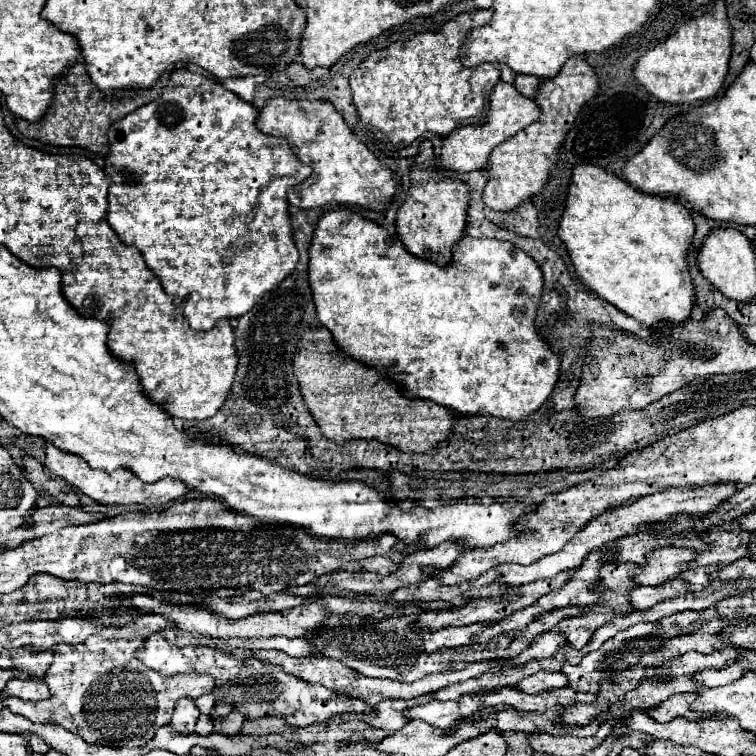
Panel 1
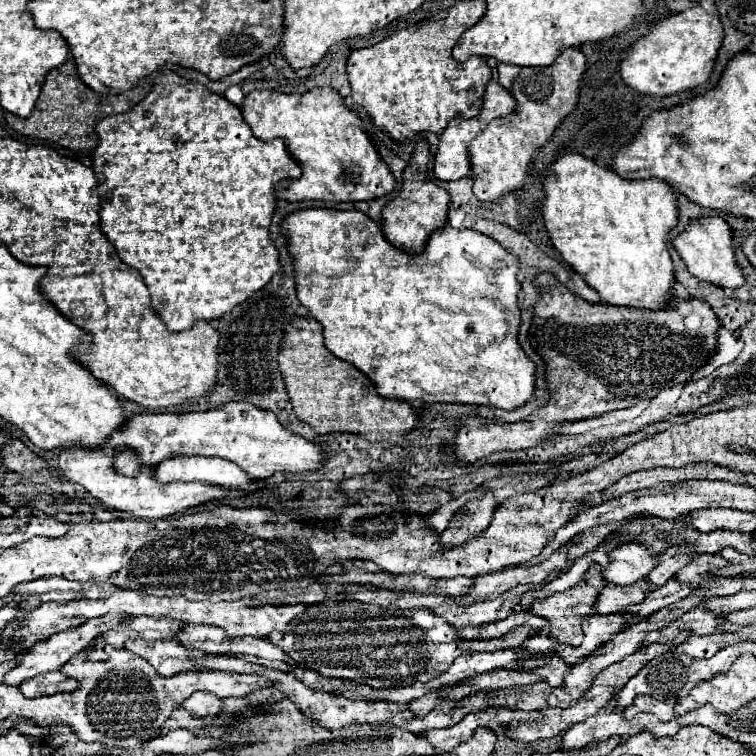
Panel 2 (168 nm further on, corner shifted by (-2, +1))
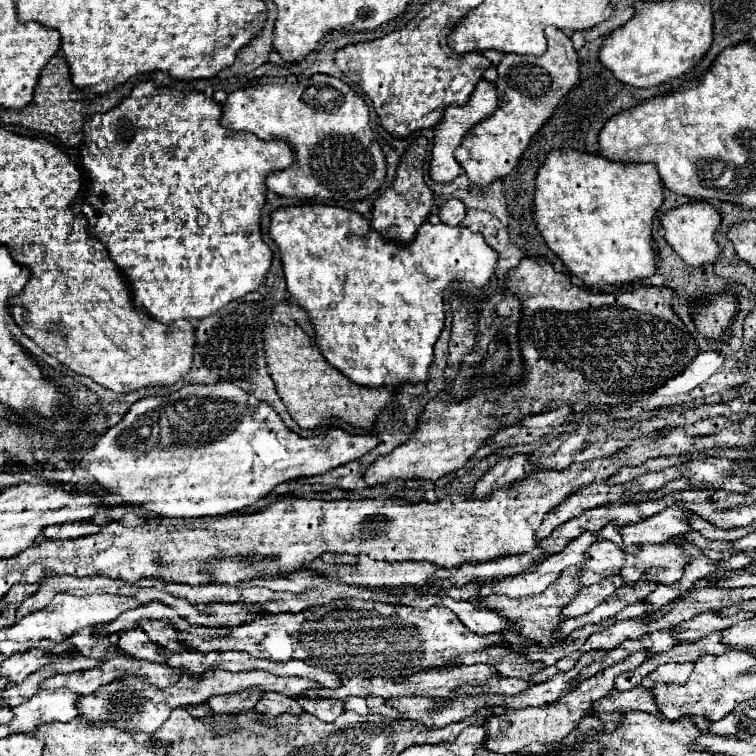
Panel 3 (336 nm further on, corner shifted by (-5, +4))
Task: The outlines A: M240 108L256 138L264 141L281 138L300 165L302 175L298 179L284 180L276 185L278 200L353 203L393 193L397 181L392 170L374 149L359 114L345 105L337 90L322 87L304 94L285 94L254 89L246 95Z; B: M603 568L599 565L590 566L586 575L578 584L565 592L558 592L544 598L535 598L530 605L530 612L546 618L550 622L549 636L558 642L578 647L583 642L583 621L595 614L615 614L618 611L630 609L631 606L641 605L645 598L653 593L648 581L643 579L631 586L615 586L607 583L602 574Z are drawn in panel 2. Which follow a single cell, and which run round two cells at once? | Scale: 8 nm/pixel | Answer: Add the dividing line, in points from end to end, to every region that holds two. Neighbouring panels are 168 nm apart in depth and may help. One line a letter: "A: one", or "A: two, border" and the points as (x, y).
A: one
B: two, border (607, 583), (597, 596), (596, 604), (593, 607), (595, 613)

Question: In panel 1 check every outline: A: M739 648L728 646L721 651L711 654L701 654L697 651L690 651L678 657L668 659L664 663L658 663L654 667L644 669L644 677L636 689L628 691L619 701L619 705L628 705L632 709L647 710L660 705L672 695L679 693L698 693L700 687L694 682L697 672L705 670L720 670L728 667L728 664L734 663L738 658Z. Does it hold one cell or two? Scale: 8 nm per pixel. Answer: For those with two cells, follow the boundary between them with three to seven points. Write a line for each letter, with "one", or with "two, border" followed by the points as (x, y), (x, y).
A: one

